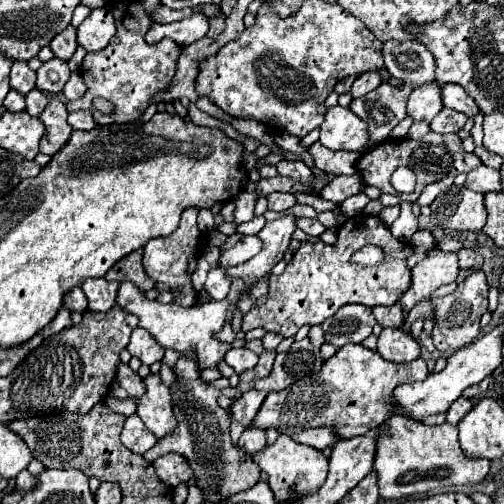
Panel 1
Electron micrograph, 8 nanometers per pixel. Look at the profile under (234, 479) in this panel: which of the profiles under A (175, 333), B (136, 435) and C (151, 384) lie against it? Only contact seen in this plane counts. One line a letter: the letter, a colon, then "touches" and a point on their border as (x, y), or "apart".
A: touches (192, 361)
B: touches (151, 447)
C: touches (173, 414)

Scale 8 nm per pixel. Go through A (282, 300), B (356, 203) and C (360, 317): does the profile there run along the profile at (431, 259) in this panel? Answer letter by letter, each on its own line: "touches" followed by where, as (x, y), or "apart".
A: touches (408, 288)
B: apart
C: apart

